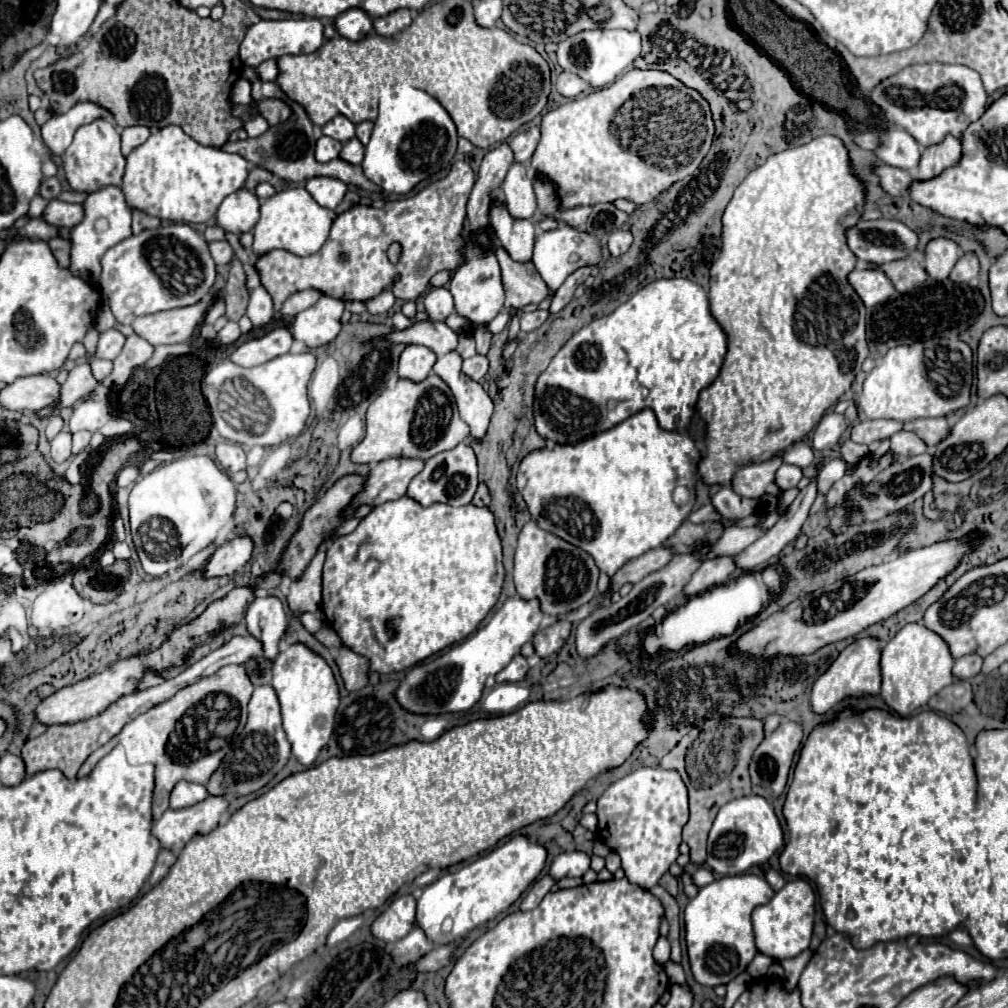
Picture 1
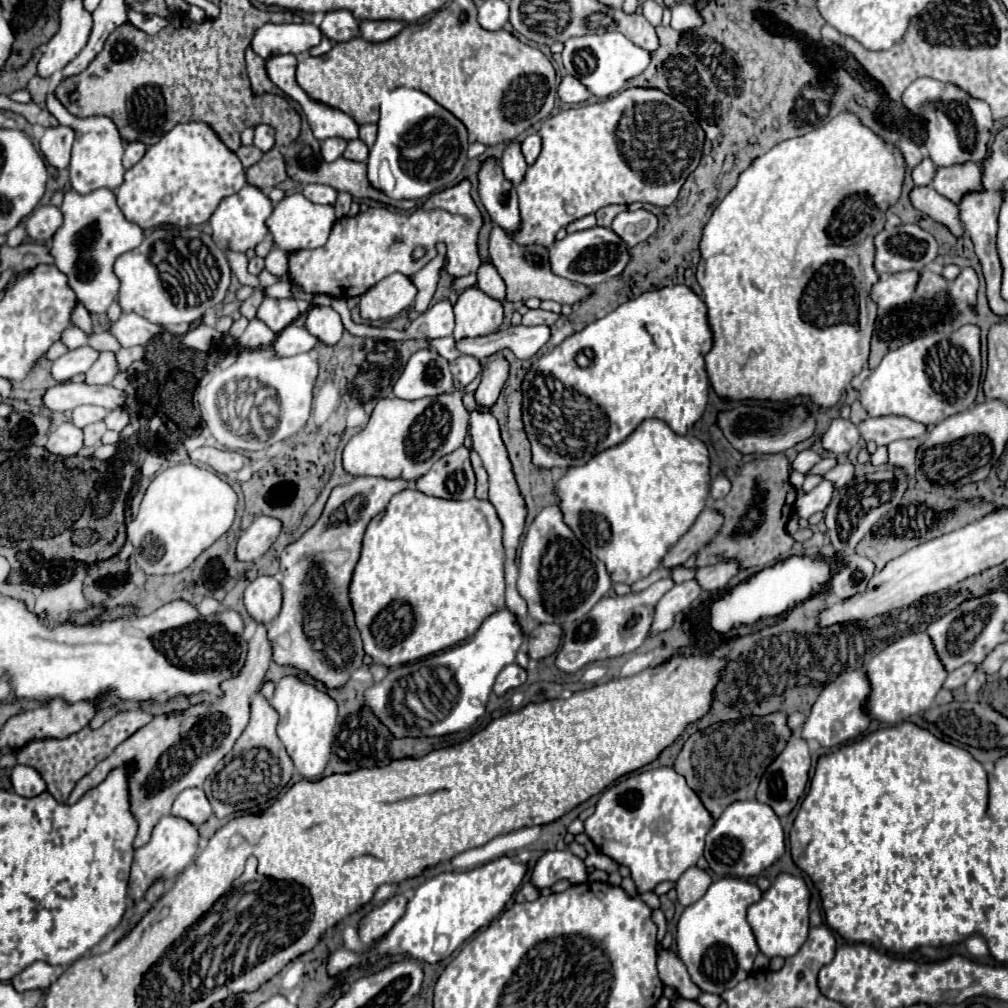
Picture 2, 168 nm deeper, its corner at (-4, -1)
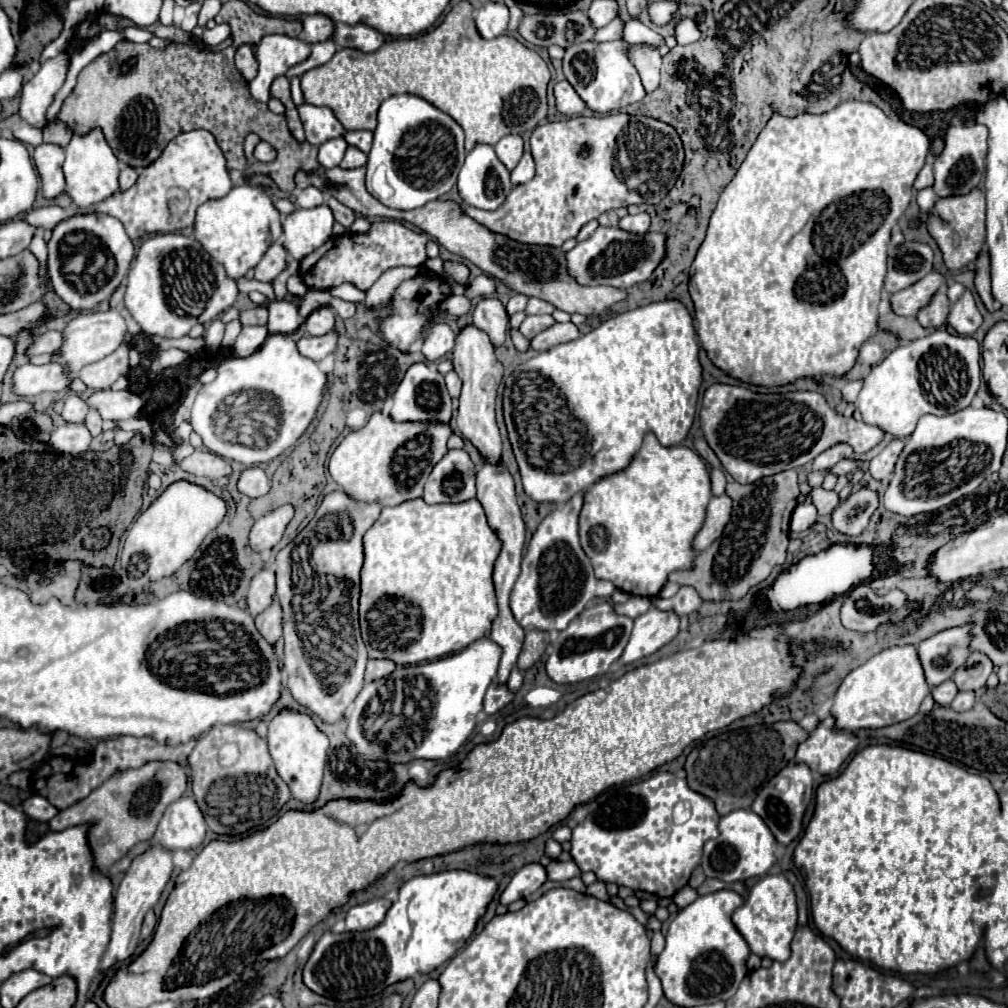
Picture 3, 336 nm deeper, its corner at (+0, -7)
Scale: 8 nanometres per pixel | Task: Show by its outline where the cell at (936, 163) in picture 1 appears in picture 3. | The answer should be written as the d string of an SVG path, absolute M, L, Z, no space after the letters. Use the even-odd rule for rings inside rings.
M973 189L967 195L939 197L935 203L935 213L929 213L925 221L927 221L927 231L943 251L945 265L949 269L965 267L979 255L981 243L985 239L985 193L981 189Z

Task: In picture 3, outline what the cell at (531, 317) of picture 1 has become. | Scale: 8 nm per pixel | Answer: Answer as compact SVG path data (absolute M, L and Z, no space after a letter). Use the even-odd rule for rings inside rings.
M527 315L527 317L525 317L525 321L521 323L519 331L523 333L523 337L531 339L531 337L533 337L533 335L537 335L539 331L543 331L543 329L551 327L553 323L555 323L555 319L553 319L551 315Z

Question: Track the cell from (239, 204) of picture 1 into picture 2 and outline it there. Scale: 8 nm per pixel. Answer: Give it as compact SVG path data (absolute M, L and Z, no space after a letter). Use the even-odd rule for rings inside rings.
M245 185L239 193L225 197L217 209L213 211L209 225L211 225L211 237L213 241L221 247L221 249L231 249L231 251L239 251L245 253L247 249L255 249L257 243L261 243L265 239L265 235L269 233L265 221L273 211L273 203L271 199L253 185Z

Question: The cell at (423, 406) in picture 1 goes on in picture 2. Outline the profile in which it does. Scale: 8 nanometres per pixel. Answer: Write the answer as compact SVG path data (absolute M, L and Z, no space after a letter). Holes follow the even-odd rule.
M445 393L437 397L425 397L419 401L405 401L405 399L381 399L367 423L357 435L349 439L343 449L343 469L353 477L385 477L385 479L405 479L415 483L421 475L425 475L431 465L441 459L443 455L459 449L467 435L467 419L469 413L461 403L461 393Z

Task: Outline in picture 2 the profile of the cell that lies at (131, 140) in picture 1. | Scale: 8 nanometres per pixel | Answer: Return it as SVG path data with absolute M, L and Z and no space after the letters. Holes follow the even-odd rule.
M127 143L127 147L125 147L125 155L123 155L123 167L125 169L129 169L129 167L133 167L143 155L145 155L145 145L143 143Z

